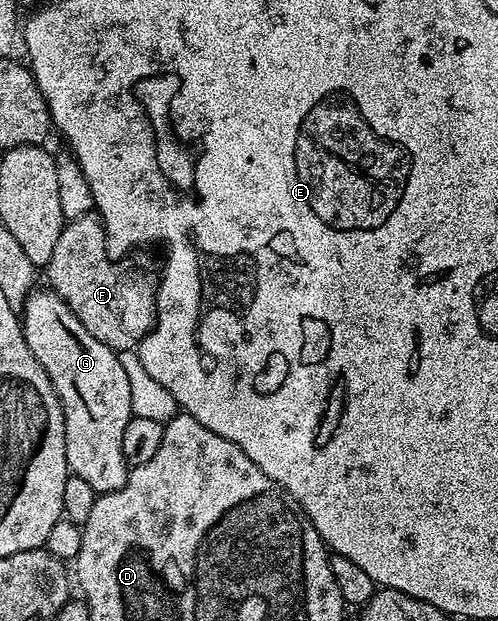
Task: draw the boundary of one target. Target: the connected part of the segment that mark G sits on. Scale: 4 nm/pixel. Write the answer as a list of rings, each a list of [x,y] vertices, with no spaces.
[[[33,290],[24,301],[22,326],[26,345],[30,345],[30,353],[34,353],[34,357],[50,377],[56,396],[60,398],[60,407],[64,410],[68,470],[71,474],[82,477],[82,481],[90,484],[90,489],[101,495],[117,491],[122,489],[130,470],[122,453],[122,433],[126,433],[126,425],[134,417],[131,409],[130,382],[122,365],[119,364],[117,352],[102,345],[98,337],[93,337],[86,330],[86,325],[82,325],[78,317],[74,317],[71,309],[52,290],[43,290]]]

